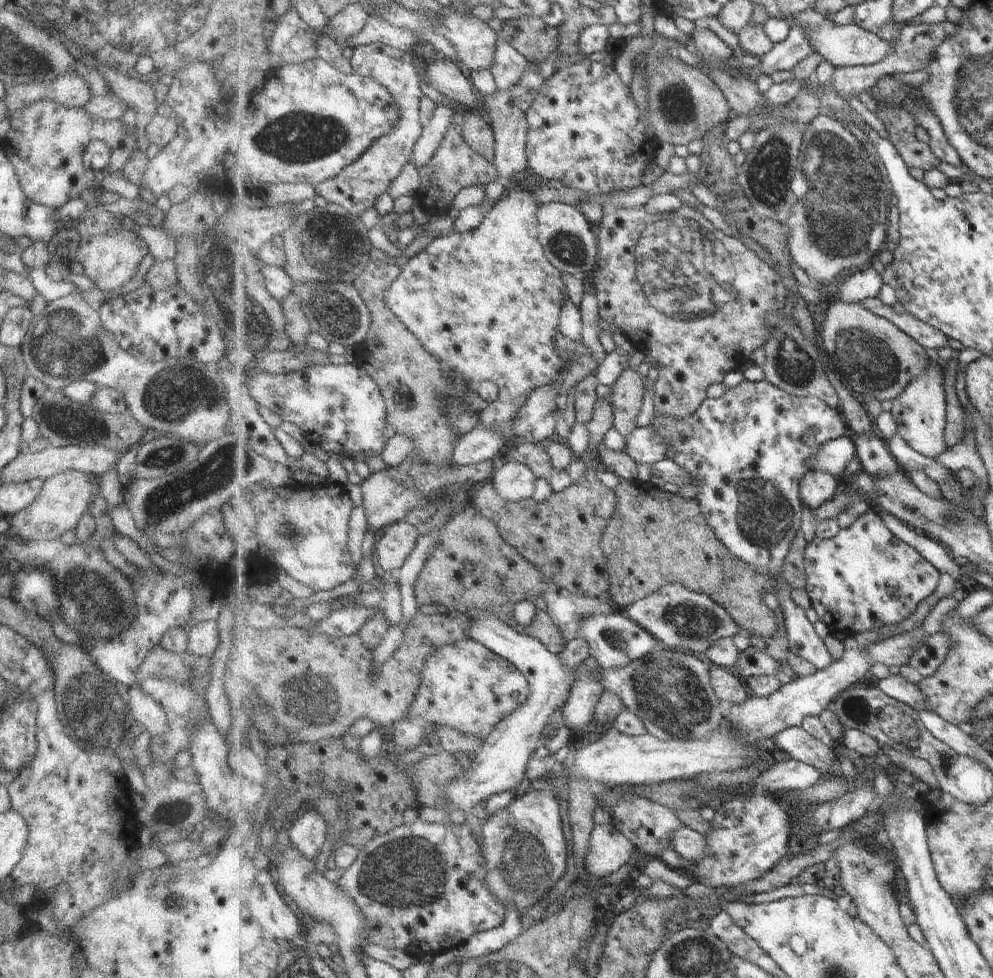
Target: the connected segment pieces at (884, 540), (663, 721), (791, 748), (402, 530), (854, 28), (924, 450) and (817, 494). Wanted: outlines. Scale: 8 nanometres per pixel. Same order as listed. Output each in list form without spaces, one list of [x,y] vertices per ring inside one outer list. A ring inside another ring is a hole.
[[[871,507],[860,514],[852,525],[841,529],[835,538],[813,539],[806,550],[806,575],[806,592],[819,619],[829,628],[830,634],[846,635],[872,631],[885,625],[899,625],[917,610],[925,598],[937,590],[941,578],[941,572],[915,548],[899,540]]]
[[[662,647],[644,659],[633,661],[628,667],[605,669],[600,666],[600,669],[602,670],[604,692],[610,690],[620,696],[625,706],[640,715],[641,720],[644,720],[648,732],[661,740],[700,739],[702,736],[711,735],[722,724],[724,717],[721,716],[721,710],[719,710],[720,698],[711,684],[712,668],[691,654]]]
[[[791,727],[777,733],[773,738],[775,745],[789,754],[791,758],[814,766],[822,772],[829,772],[837,760],[833,748],[821,742],[803,727]]]
[[[399,521],[383,528],[374,544],[374,560],[378,571],[397,573],[415,550],[417,528]]]
[[[807,8],[807,10],[796,14],[793,24],[798,25],[807,33],[809,42],[816,52],[836,67],[872,65],[883,60],[893,50],[893,47],[896,47],[896,42],[889,43],[886,40],[881,40],[879,35],[855,24],[838,25],[833,23],[814,8]]]
[[[945,363],[928,364],[928,370],[917,378],[912,379],[907,388],[892,401],[893,408],[891,412],[898,420],[898,433],[907,441],[907,444],[917,452],[924,454],[926,457],[935,459],[939,454],[947,452],[948,444],[945,440],[945,431],[947,424],[947,390],[944,388],[944,367]]]
[[[811,471],[800,484],[800,497],[805,506],[815,510],[821,504],[833,500],[840,478],[831,473]]]

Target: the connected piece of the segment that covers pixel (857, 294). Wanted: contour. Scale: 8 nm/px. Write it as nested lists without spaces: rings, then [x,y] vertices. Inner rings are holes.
[[[869,267],[849,274],[838,286],[836,293],[841,301],[856,303],[880,296],[884,285],[883,273]]]

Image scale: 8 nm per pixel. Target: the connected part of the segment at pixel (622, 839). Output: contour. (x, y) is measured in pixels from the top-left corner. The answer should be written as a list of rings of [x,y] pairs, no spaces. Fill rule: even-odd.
[[[611,823],[596,825],[586,854],[586,870],[589,876],[599,879],[609,876],[627,862],[631,862],[633,843]]]

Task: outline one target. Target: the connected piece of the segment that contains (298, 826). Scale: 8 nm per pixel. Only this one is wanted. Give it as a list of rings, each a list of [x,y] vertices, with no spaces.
[[[316,808],[301,812],[293,822],[289,832],[290,842],[310,861],[320,856],[324,844],[328,841],[329,824],[325,816]]]

